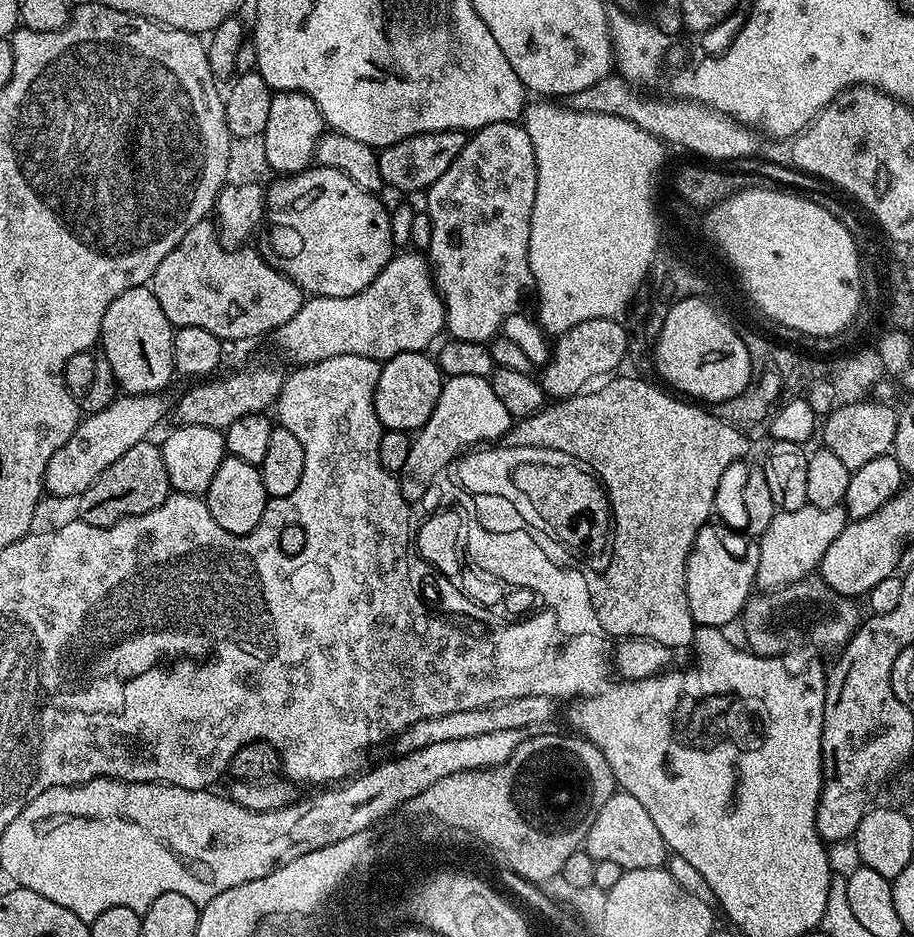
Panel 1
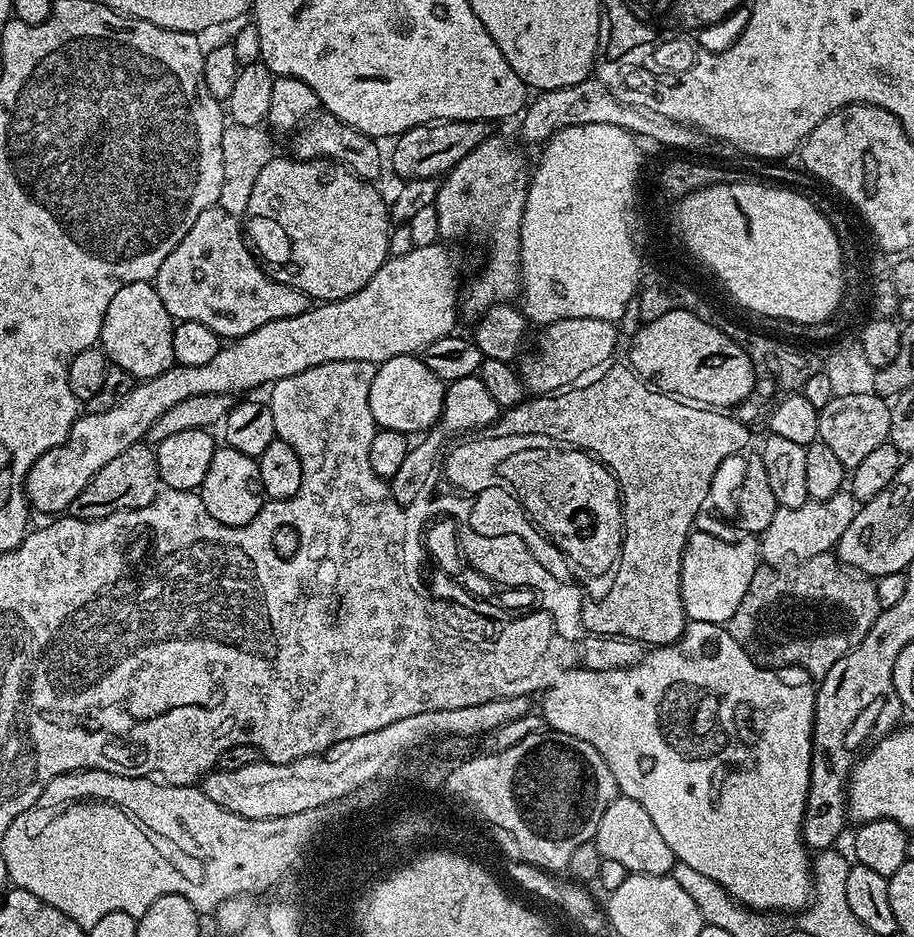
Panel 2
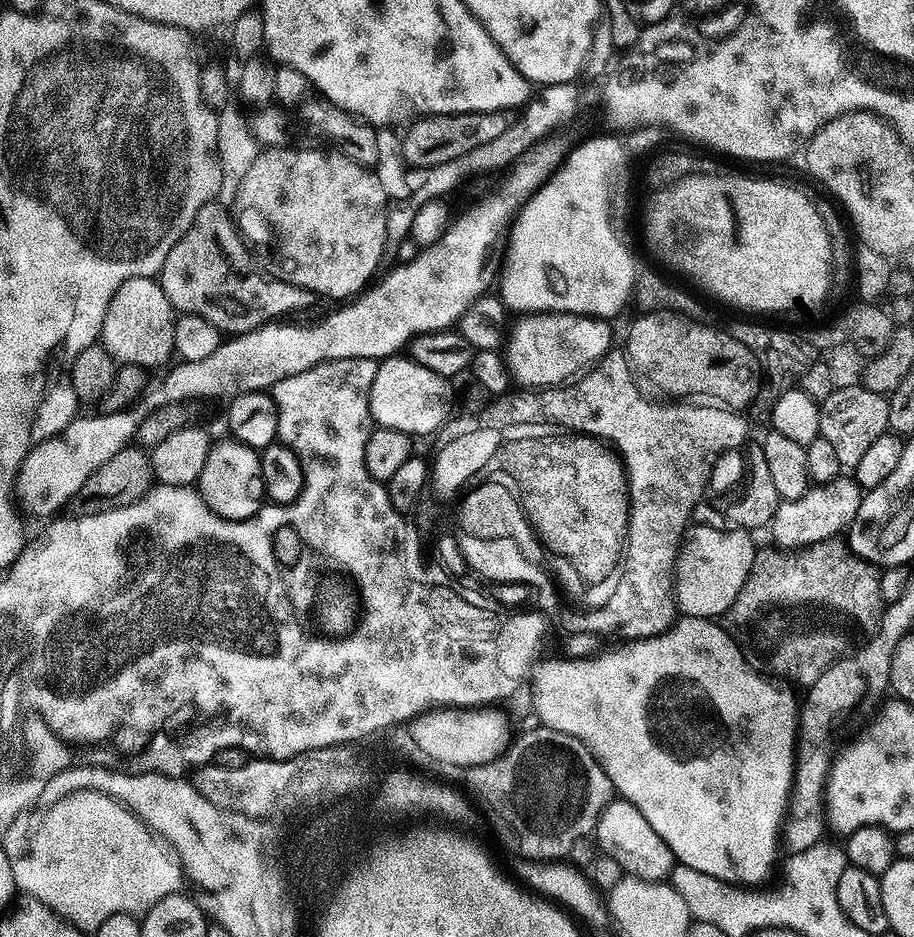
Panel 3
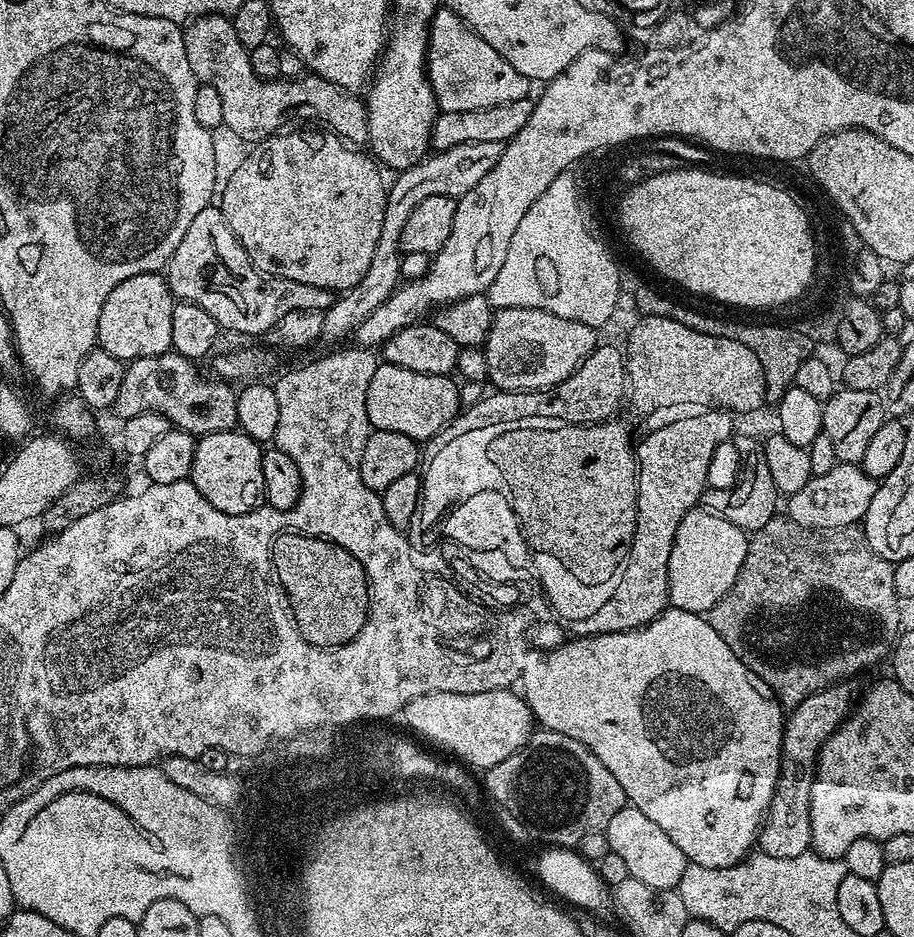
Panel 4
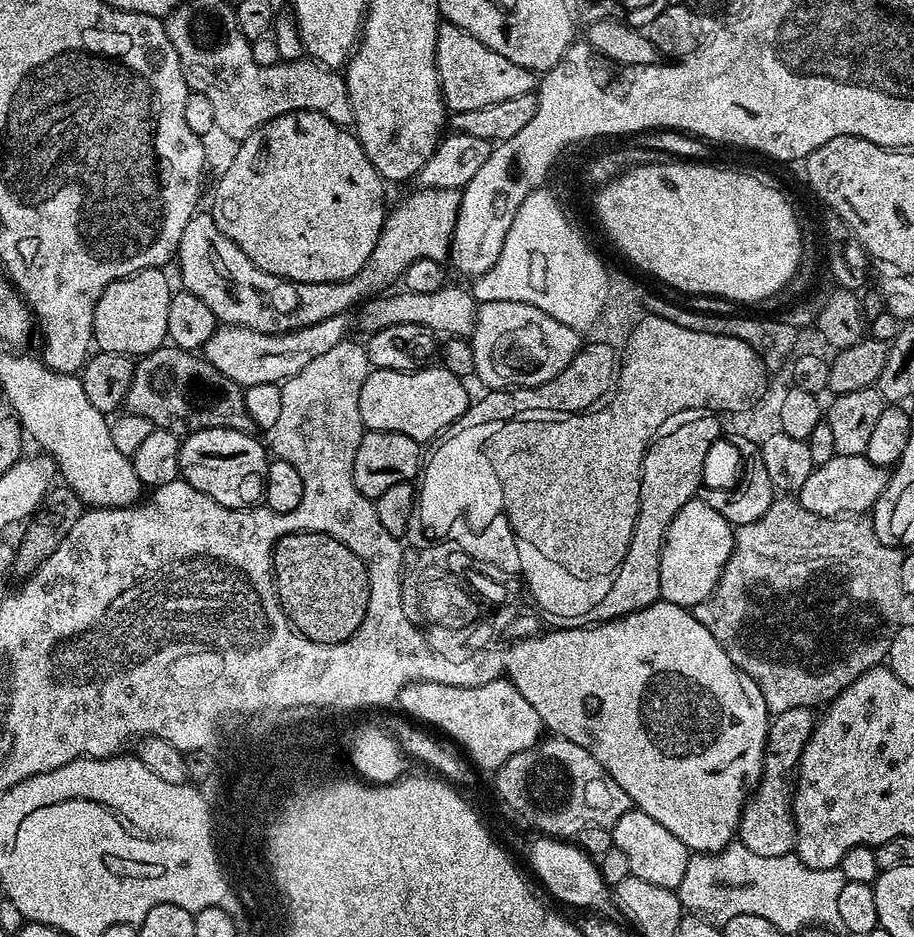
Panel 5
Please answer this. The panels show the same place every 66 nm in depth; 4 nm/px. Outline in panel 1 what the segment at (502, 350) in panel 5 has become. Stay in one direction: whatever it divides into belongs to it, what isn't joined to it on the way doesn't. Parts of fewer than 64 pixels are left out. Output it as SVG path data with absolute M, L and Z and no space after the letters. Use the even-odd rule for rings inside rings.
M616 318L587 320L559 333L555 337L551 356L538 376L539 384L545 393L552 398L567 398L585 391L591 385L588 384L591 380L599 381L615 373L615 368L623 362L624 355L628 352L628 332L619 324L620 322Z

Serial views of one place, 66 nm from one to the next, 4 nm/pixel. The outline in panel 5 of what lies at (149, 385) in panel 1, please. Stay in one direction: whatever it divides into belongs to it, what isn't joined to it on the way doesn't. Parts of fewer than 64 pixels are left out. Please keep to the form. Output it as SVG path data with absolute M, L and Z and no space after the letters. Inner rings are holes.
M143 268L141 272L135 272L120 280L110 282L110 286L106 286L106 290L102 290L102 294L94 306L94 322L92 323L94 344L99 351L117 352L119 356L139 358L150 355L155 348L165 347L168 340L166 317L170 315L170 298L174 291L174 285L168 281L166 273L164 268Z

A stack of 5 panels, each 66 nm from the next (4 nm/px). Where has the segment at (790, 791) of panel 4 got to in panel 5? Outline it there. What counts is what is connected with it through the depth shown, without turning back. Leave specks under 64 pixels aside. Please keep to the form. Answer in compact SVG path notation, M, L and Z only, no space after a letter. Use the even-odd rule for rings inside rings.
M795 708L785 712L777 712L771 717L768 726L768 745L764 751L764 772L760 775L760 783L752 793L740 815L738 840L746 846L746 850L754 850L754 854L762 854L762 858L782 858L789 855L796 847L796 823L792 817L792 798L790 789L794 784L794 770L800 767L802 750L816 726L817 717L811 708Z

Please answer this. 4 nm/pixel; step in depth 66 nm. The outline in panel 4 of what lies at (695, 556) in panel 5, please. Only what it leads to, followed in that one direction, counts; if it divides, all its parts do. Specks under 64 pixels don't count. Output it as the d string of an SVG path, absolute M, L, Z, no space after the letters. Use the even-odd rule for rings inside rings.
M703 506L691 508L678 525L678 534L674 534L674 546L670 550L670 566L668 567L668 602L671 607L681 608L687 612L707 614L734 586L738 574L742 570L742 562L746 562L746 554L750 543L749 533L738 526L726 522L717 512L709 512Z

